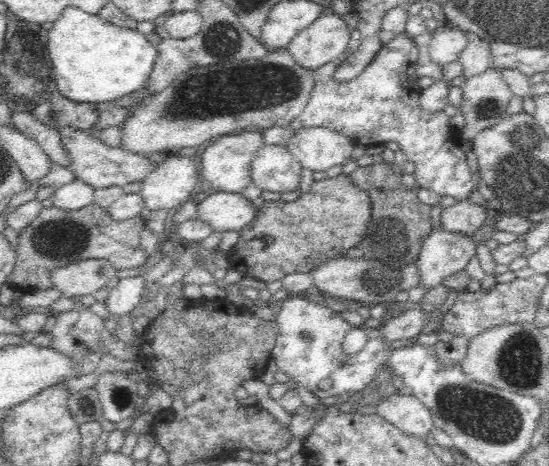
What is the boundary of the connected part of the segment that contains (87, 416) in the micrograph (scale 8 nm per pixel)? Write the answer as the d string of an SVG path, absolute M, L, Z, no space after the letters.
M95 386L70 393L68 407L77 425L81 426L85 422L101 423L105 420L99 395Z

